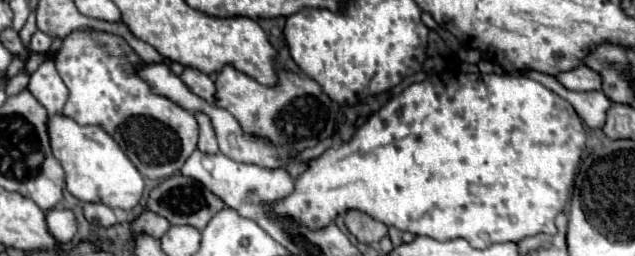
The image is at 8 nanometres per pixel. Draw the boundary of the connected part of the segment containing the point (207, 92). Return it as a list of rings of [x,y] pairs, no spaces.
[[[183,69],[183,73],[179,75],[181,81],[201,99],[205,99],[207,103],[213,103],[213,93],[215,93],[215,83],[209,79],[209,75],[197,71],[197,69]]]

